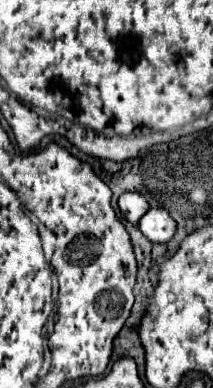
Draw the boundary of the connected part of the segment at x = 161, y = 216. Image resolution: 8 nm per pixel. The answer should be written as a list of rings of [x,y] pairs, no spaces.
[[[151,208],[139,222],[139,230],[149,242],[165,244],[175,236],[175,220],[161,208]]]

